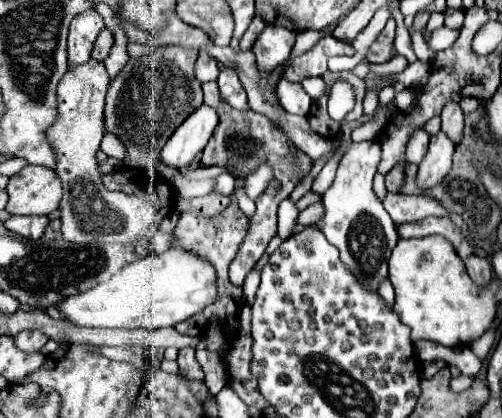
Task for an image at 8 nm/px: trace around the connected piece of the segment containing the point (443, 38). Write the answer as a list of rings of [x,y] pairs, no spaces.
[[[440,27],[433,31],[427,31],[426,29],[423,31],[423,35],[429,34],[429,39],[426,41],[428,43],[428,47],[432,49],[432,51],[444,51],[444,49],[448,49],[448,43],[452,43],[456,37],[458,37],[458,31],[454,31],[454,29],[448,29],[448,27]]]

